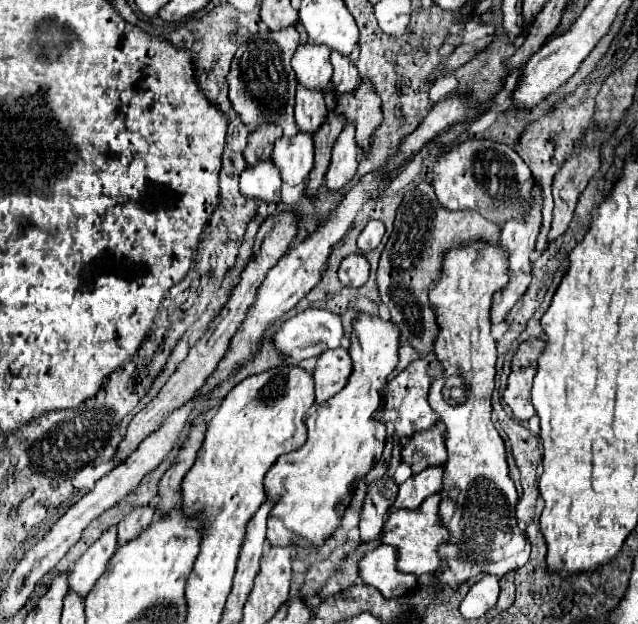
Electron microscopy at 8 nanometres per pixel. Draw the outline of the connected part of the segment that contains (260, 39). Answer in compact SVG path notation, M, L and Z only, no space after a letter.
M284 28L276 32L258 32L256 36L242 42L232 58L230 72L226 76L230 86L230 102L240 114L244 124L258 122L262 116L266 122L274 122L284 128L284 136L298 134L294 120L294 92L296 92L296 74L292 74L290 58L300 44L296 28Z

